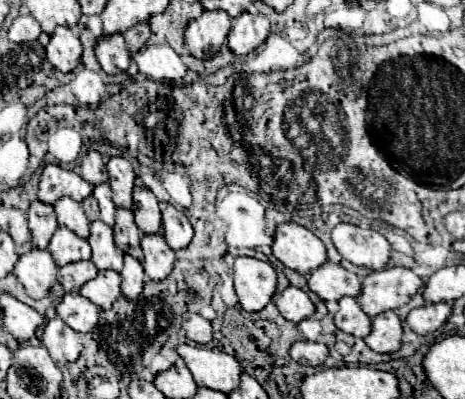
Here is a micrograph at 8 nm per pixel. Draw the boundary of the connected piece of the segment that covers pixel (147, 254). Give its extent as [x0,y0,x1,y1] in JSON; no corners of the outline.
[142,232,174,280]

